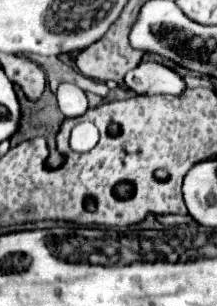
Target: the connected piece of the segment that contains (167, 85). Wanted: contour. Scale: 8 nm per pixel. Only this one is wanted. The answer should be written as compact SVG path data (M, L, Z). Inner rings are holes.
M140 62L130 74L126 74L124 84L136 94L182 94L182 78L156 62Z

